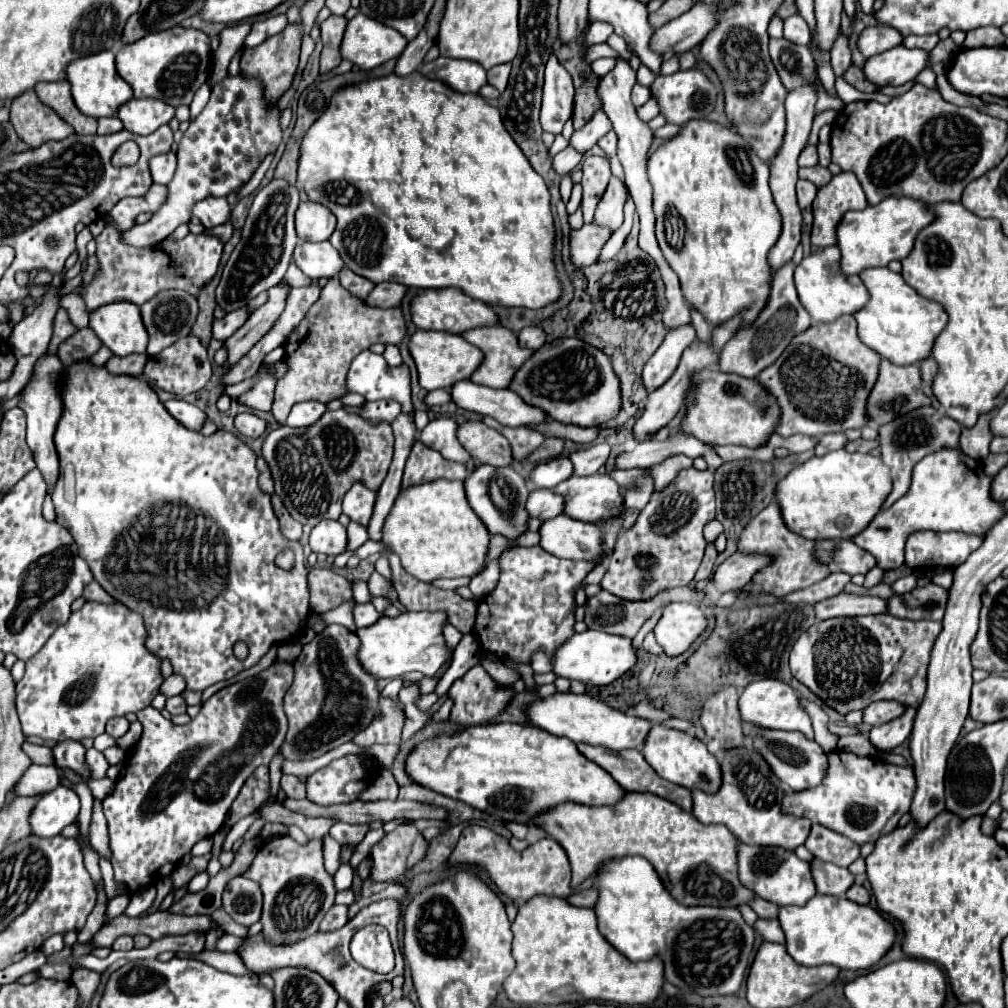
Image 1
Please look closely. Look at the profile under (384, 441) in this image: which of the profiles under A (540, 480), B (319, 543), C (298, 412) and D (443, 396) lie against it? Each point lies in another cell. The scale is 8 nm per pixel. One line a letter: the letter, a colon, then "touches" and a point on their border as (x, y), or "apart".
A: apart
B: touches (325, 519)
C: touches (306, 426)
D: apart

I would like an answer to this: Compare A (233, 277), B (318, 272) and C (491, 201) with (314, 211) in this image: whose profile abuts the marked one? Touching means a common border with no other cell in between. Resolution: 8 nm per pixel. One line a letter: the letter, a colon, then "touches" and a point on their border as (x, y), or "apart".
A: touches (294, 220)
B: touches (312, 241)
C: touches (325, 208)

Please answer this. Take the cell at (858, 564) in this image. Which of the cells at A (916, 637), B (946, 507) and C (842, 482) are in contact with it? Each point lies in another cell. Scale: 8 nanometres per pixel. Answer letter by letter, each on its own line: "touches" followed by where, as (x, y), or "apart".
A: apart
B: touches (865, 549)
C: touches (844, 539)

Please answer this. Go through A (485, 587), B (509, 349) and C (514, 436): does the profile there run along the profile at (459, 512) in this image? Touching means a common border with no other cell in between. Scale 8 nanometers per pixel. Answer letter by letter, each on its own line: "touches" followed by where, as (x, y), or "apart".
A: touches (478, 572)
B: apart
C: apart

